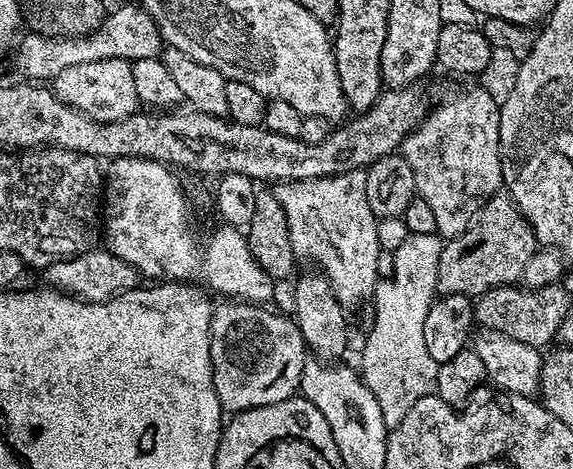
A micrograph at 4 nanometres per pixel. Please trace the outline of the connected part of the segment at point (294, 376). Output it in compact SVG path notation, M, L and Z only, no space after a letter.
M237 298L231 299L229 302L222 302L222 305L215 307L210 314L210 369L212 370L212 378L214 379L214 389L216 390L216 398L222 403L222 411L226 414L233 414L236 412L243 412L249 408L256 406L268 406L276 402L284 402L290 399L299 391L298 383L302 377L308 349L306 343L302 340L302 335L298 329L298 325L294 323L289 315L277 316L274 312L269 312L269 307L260 304L251 304L243 302Z

